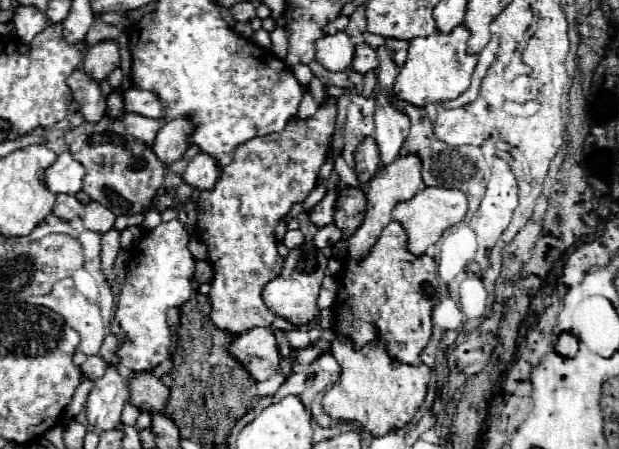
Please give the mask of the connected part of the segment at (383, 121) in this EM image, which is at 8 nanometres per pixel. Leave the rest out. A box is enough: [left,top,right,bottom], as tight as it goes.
[374,88,410,164]

